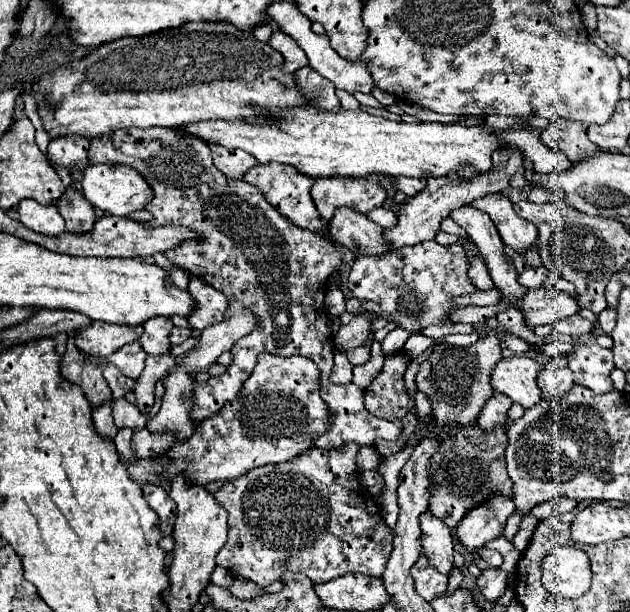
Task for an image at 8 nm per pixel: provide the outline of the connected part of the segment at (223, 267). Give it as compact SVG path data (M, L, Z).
M118 129L110 135L90 139L88 161L92 165L120 163L136 169L154 191L152 201L146 205L152 219L144 225L182 225L198 233L198 239L188 239L188 243L182 243L174 251L164 251L164 255L176 267L182 267L192 277L216 287L228 299L244 303L244 307L256 315L252 333L238 339L230 349L234 361L226 373L206 382L196 381L194 421L216 415L224 403L232 401L242 389L242 383L250 377L256 357L266 351L286 357L302 355L316 361L322 375L322 399L328 403L330 413L330 429L314 441L316 447L334 449L350 441L364 447L374 445L380 437L398 439L402 425L370 415L364 407L362 389L354 383L330 383L334 347L328 315L324 311L324 295L328 277L342 265L332 241L322 239L312 231L304 231L302 227L294 227L290 219L284 219L284 215L264 199L258 187L252 187L244 179L228 179L222 175L212 163L208 143L188 135L184 129Z

